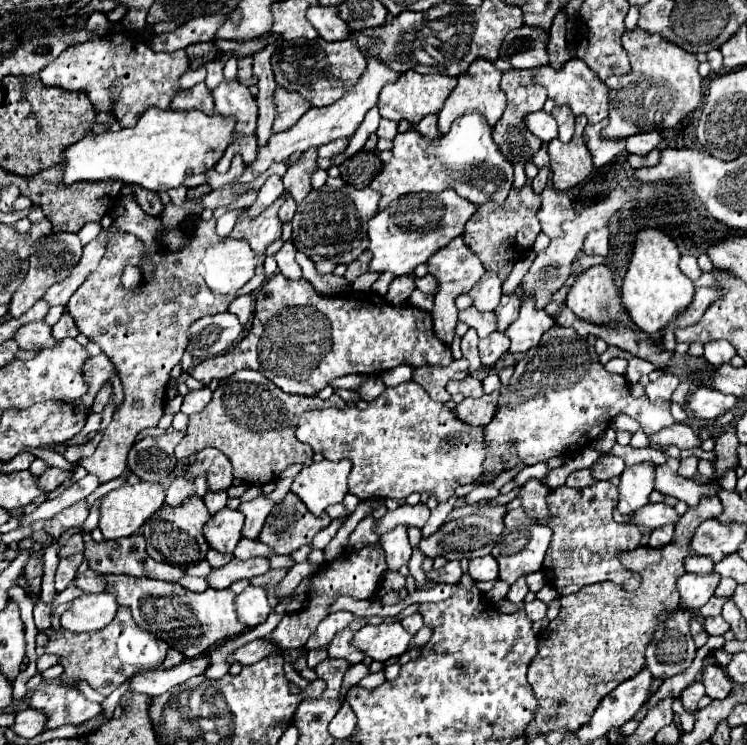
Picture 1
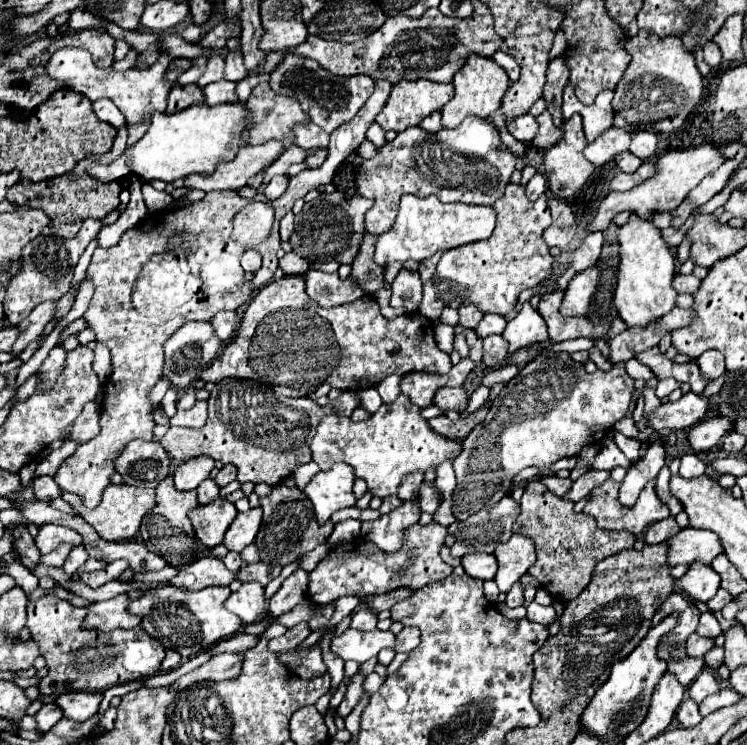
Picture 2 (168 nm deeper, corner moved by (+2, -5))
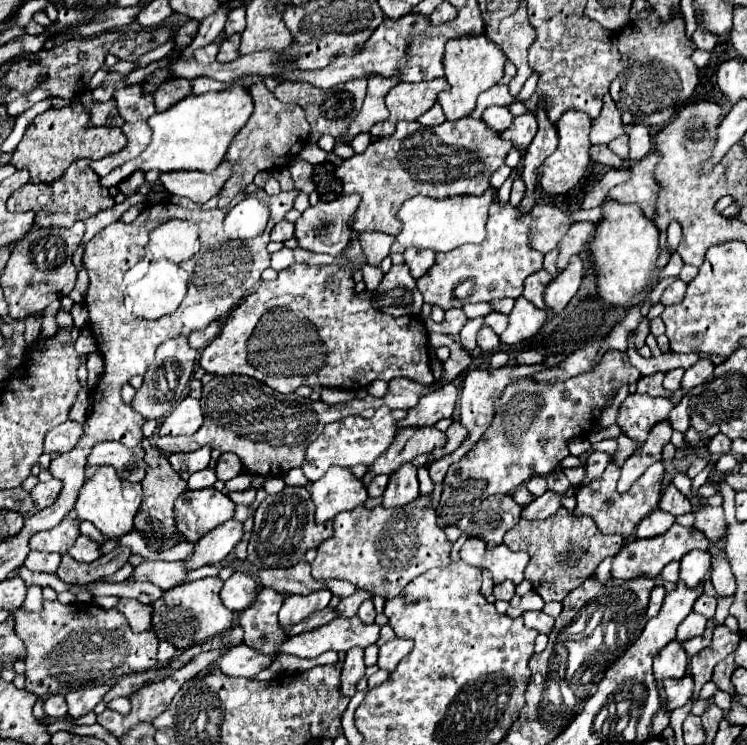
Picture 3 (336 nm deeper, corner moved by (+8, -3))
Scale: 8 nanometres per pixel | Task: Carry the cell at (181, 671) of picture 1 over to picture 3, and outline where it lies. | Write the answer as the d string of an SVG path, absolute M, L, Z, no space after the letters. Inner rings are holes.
M245 643L235 645L233 649L229 649L227 653L219 655L209 669L219 669L221 673L229 675L229 677L255 677L259 671L263 671L265 667L269 667L271 659L257 653L255 649L247 647Z

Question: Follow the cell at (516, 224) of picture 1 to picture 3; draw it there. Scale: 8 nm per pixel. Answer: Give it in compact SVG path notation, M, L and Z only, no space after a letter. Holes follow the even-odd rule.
M493 195L485 241L437 253L435 265L421 279L417 279L417 289L421 291L425 303L451 309L467 303L519 297L523 293L525 277L543 269L543 253L531 249L529 245L529 225L531 213L521 213L519 207L501 203L499 195Z

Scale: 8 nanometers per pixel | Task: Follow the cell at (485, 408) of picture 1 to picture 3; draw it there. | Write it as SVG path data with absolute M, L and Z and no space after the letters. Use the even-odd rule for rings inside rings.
M405 427L401 429L401 435L397 437L397 443L393 443L391 449L387 449L377 463L372 465L363 477L363 483L369 485L378 474L391 475L399 467L411 462L418 455L431 453L435 447L443 447L447 443L447 435L439 431L437 427Z

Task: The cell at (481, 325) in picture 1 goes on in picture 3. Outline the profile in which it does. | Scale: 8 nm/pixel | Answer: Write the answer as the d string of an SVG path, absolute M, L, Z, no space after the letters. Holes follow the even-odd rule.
M491 313L491 315L487 315L483 319L483 323L487 327L491 327L497 335L501 335L505 331L505 327L507 327L507 315L503 315L503 313Z

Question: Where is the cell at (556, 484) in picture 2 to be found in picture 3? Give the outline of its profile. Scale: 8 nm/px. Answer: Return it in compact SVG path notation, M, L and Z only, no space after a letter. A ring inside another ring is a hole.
M533 477L533 479L529 479L529 481L527 481L527 489L529 489L535 497L543 495L543 493L547 491L547 477Z

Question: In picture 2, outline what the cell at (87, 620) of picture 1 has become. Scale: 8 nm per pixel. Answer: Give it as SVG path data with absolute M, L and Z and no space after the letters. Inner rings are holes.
M117 595L109 601L91 603L89 615L85 621L87 629L99 629L99 631L113 631L113 629L135 629L139 625L139 617L129 613L127 595Z

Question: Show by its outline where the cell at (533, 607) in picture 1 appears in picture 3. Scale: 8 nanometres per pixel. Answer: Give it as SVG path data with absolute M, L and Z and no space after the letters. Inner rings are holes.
M525 611L521 617L525 621L525 627L537 629L539 633L551 633L553 629L553 617L545 615L543 611Z

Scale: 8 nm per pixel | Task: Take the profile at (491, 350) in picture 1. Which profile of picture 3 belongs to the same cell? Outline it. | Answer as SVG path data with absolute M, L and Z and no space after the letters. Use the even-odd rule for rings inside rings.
M481 327L481 331L477 333L477 345L481 347L481 351L483 353L493 353L493 351L497 351L499 349L499 345L501 345L501 341L499 341L499 337L489 329L489 327Z

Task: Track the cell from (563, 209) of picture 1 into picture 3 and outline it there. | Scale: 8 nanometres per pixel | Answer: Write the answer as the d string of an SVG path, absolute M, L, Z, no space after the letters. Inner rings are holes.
M537 203L533 205L533 223L531 223L531 247L549 253L555 249L569 229L569 217L555 205Z

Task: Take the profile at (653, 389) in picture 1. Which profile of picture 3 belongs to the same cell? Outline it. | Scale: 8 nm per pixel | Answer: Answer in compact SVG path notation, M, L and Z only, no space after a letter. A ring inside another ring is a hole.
M673 369L665 375L665 381L663 381L663 387L665 389L671 389L671 391L677 391L681 387L681 377L683 377L685 369Z

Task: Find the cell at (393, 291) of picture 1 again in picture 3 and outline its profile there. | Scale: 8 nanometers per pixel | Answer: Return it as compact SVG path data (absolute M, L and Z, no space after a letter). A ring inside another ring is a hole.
M393 265L391 271L385 273L381 285L375 289L375 293L371 297L371 303L373 303L373 307L377 311L393 315L393 317L399 317L399 315L419 315L423 299L421 299L421 293L417 291L417 287L415 287L415 279L411 277L409 267L407 265Z

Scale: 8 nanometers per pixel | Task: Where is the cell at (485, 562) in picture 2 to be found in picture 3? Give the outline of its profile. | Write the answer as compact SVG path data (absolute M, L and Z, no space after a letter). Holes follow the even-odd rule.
M469 537L461 551L459 551L459 557L461 561L465 561L467 565L473 565L473 567L481 567L483 563L483 557L485 557L485 543L481 539L475 539L475 537Z

